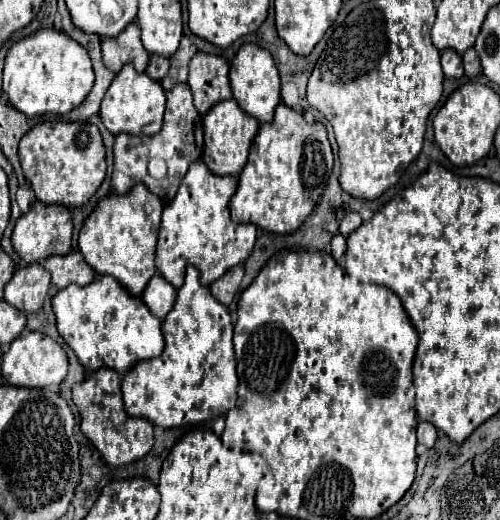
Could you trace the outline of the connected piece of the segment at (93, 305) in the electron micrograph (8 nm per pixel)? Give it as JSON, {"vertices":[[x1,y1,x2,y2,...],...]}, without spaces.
{"vertices":[[100,276,88,286,66,286,52,298,52,308,60,336,84,368,98,370,106,366,118,374,126,374,136,362,156,358,164,350,160,320,138,296,130,296,112,276]]}

